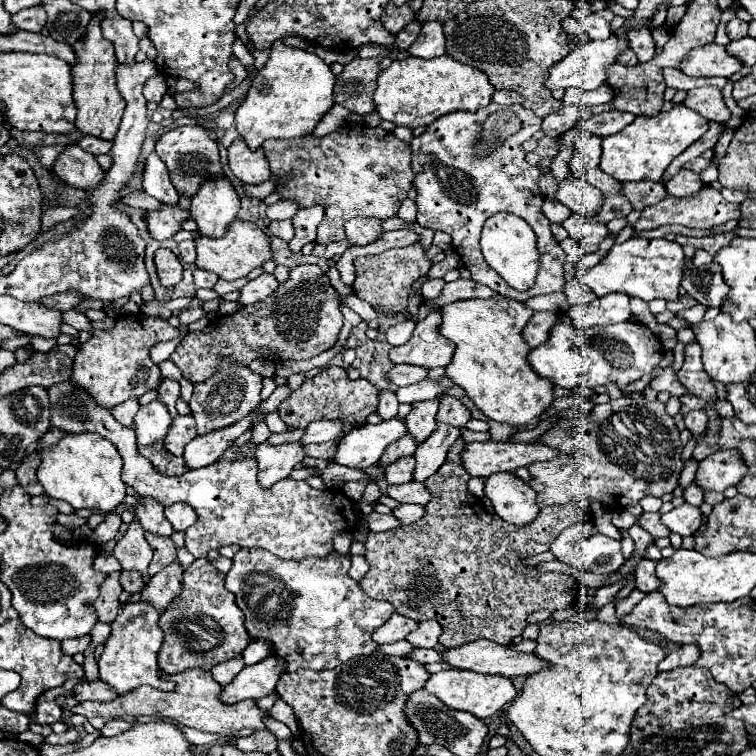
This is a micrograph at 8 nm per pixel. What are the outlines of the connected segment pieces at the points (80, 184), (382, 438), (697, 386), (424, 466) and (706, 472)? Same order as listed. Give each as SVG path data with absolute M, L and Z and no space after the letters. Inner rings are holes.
M67 144L65 150L57 156L53 172L73 188L89 190L101 182L101 166L95 156L81 150L77 144Z
M391 418L391 420L381 420L379 424L363 424L359 428L353 428L337 448L335 462L345 464L349 468L367 468L377 464L385 448L401 436L405 436L407 426L405 420L401 418Z
M697 342L687 344L684 355L684 364L677 374L678 380L689 390L689 394L715 404L719 400L717 388L703 368L701 346Z
M437 422L437 428L433 430L433 434L423 444L419 444L413 454L417 460L413 480L425 482L431 474L435 474L439 466L445 462L449 446L459 438L459 434L461 434L461 428L453 428L449 424Z
M717 450L699 462L695 484L701 490L723 492L729 486L737 486L747 470L739 450Z

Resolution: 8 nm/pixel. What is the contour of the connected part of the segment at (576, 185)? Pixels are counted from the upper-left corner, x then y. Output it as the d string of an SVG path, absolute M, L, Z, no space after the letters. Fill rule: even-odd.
M571 174L565 180L561 180L555 192L555 198L563 202L571 212L583 214L583 216L597 214L601 208L601 200L603 200L597 188L593 188L591 184L585 184L583 180Z

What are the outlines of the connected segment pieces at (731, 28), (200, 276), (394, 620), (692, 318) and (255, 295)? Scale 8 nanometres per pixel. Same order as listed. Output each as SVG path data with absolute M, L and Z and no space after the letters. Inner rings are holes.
M733 18L731 22L727 22L727 34L729 34L731 40L743 38L747 34L747 22L743 22L739 18Z
M199 268L195 270L195 286L197 288L213 288L217 280L219 280L219 276L213 272L203 272Z
M393 614L381 628L377 628L373 632L373 640L377 644L393 644L397 640L403 640L409 632L413 632L417 628L417 622L411 618L405 618L401 614Z
M697 303L693 307L677 313L675 316L685 320L688 324L693 325L702 321L707 307Z
M261 274L253 280L249 280L243 288L241 288L241 304L255 304L259 300L265 300L267 296L271 296L277 290L279 282L275 280L273 274Z

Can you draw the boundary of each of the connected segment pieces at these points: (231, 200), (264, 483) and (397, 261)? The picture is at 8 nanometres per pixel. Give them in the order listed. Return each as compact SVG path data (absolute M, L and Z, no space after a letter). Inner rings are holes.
M217 178L205 182L191 200L191 218L197 222L199 234L207 238L223 236L231 222L237 220L241 200L229 180Z
M259 444L255 458L259 462L259 486L271 488L275 482L289 478L293 468L305 458L305 452L299 444Z
M415 242L405 248L391 248L375 256L361 256L355 260L357 278L353 284L353 292L357 298L369 302L379 314L385 314L385 316L399 314L407 308L407 296L409 296L411 284L419 276L427 274L429 268L431 268L431 262L425 258L425 250L421 242Z

